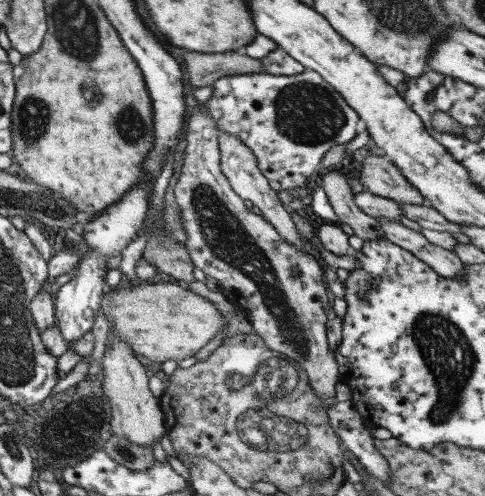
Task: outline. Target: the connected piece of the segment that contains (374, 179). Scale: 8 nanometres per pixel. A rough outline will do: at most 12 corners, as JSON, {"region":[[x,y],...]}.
{"region":[[374,145],[359,183],[372,195],[426,205],[398,166]]}

